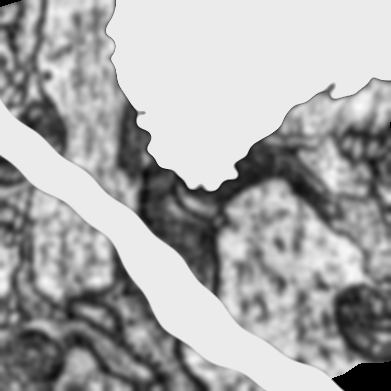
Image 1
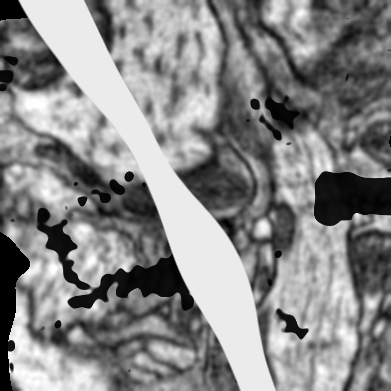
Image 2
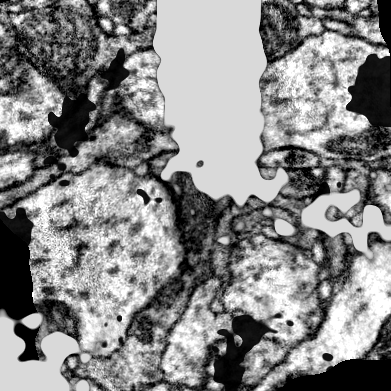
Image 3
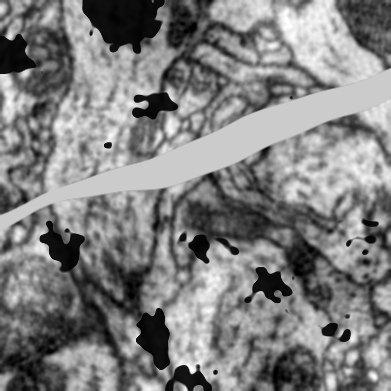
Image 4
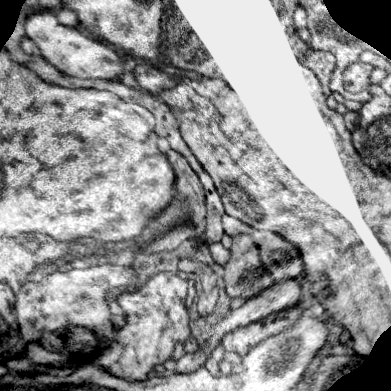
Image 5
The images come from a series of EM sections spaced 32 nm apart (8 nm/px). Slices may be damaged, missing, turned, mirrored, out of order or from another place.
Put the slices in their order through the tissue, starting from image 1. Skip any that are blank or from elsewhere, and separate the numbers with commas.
1, 2, 3, 4, 5

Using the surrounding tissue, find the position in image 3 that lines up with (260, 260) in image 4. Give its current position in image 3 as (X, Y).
(162, 255)

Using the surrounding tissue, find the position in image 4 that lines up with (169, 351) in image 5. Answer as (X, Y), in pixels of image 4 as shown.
(326, 129)

